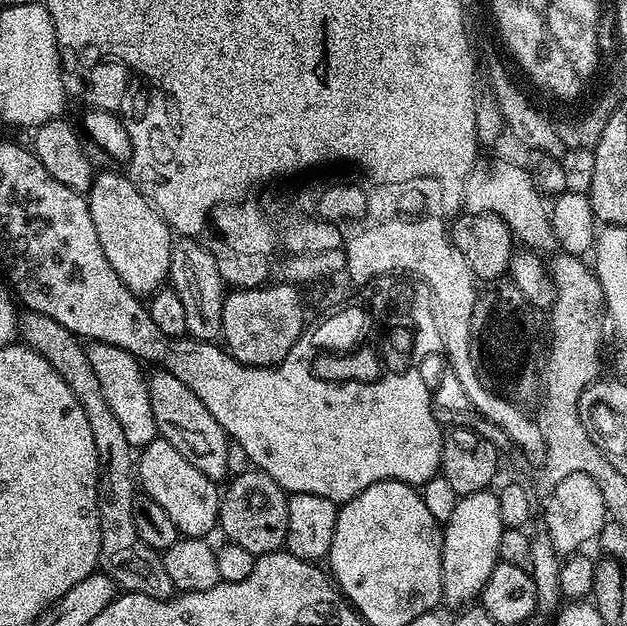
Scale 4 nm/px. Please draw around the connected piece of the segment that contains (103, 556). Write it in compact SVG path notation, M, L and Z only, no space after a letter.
M24 310L18 316L18 336L28 347L33 348L70 386L74 398L86 410L86 418L90 422L90 430L94 434L94 446L100 455L100 493L98 494L98 514L100 515L100 563L99 567L116 583L117 589L134 594L146 594L150 598L166 600L173 595L170 574L166 574L161 553L157 549L146 546L142 538L138 538L138 526L134 526L134 506L138 499L138 460L130 442L126 442L126 430L122 430L122 422L118 422L110 402L106 402L106 394L102 394L102 386L98 382L98 374L94 374L94 366L90 366L85 345L62 322L44 316L40 312Z

